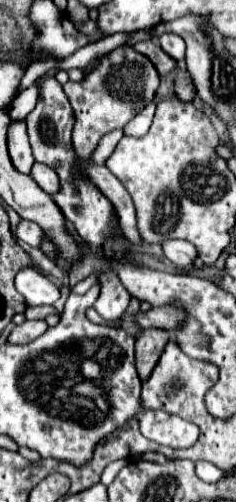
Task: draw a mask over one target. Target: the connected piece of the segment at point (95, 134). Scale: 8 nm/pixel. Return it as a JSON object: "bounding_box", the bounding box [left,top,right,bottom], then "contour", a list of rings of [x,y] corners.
{"bounding_box":[64,47,160,245],"contour":[[[118,47],[106,57],[98,61],[98,67],[88,73],[80,83],[68,81],[64,85],[64,93],[68,95],[68,101],[72,105],[76,123],[72,129],[72,147],[76,153],[76,171],[82,173],[88,181],[92,181],[100,193],[110,199],[114,205],[118,217],[120,217],[120,227],[126,235],[126,239],[134,245],[142,245],[142,237],[138,235],[136,229],[136,213],[134,213],[134,203],[128,195],[128,191],[122,187],[122,183],[110,173],[105,165],[96,165],[92,161],[92,153],[104,133],[110,133],[114,129],[124,127],[140,109],[144,109],[152,99],[158,89],[160,77],[154,65],[144,57],[138,55],[132,47]]]}

